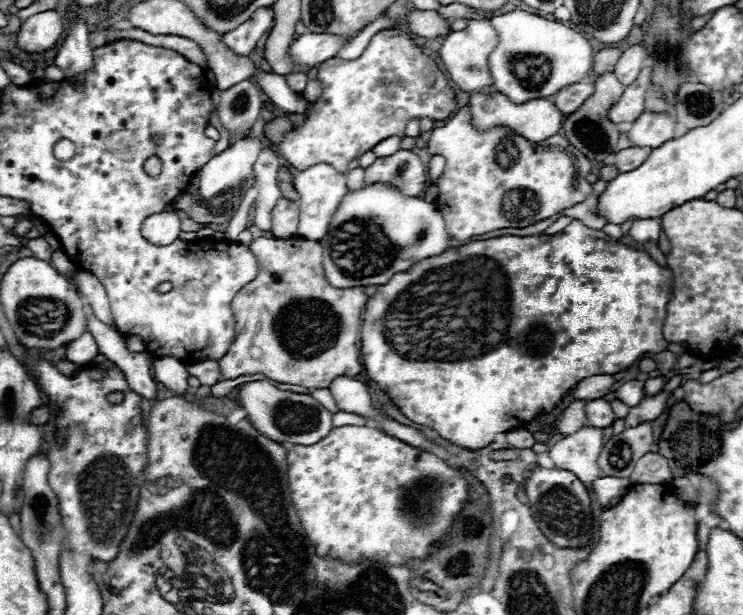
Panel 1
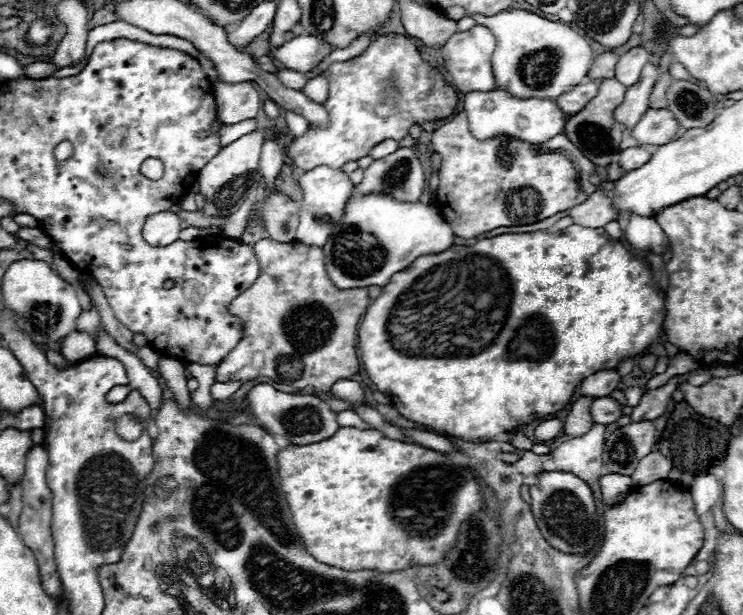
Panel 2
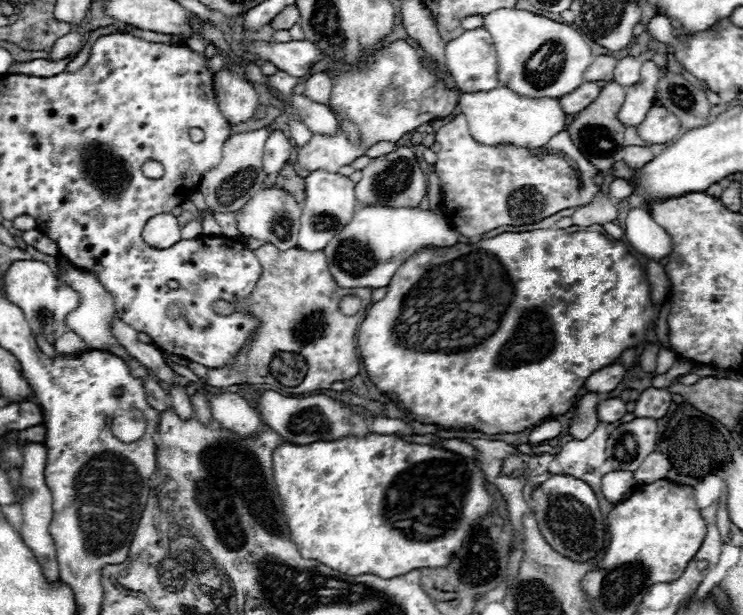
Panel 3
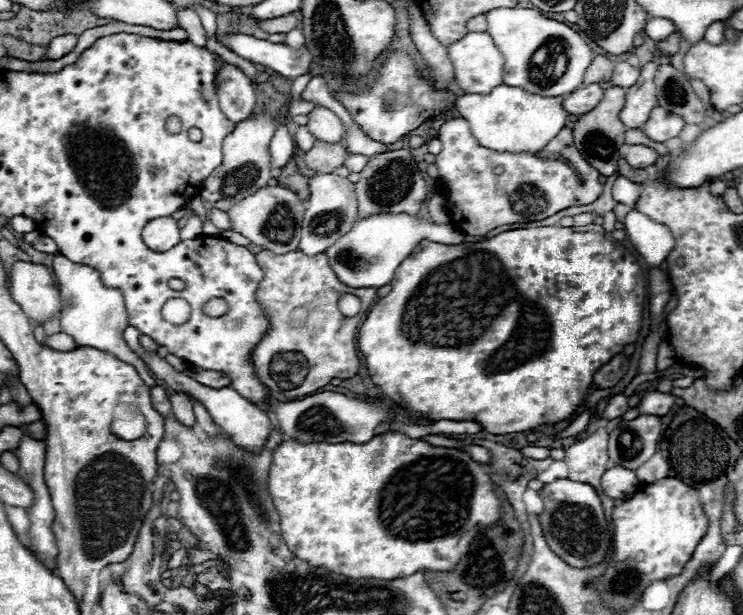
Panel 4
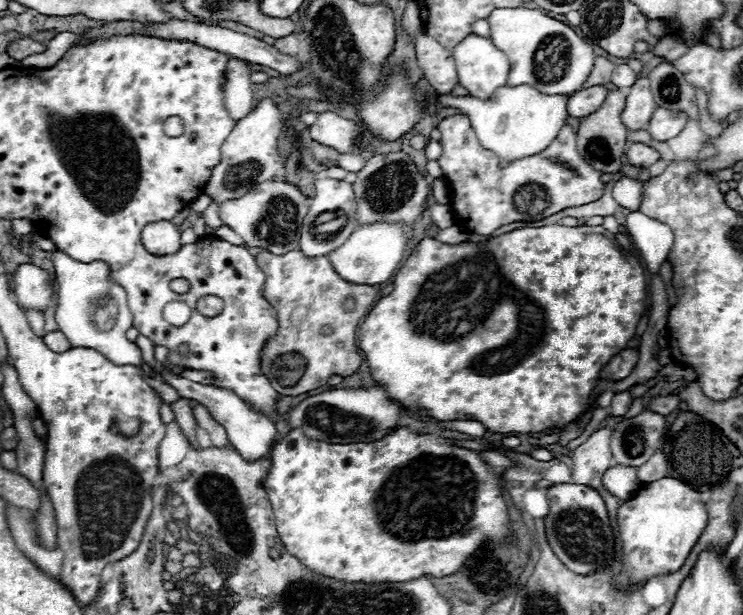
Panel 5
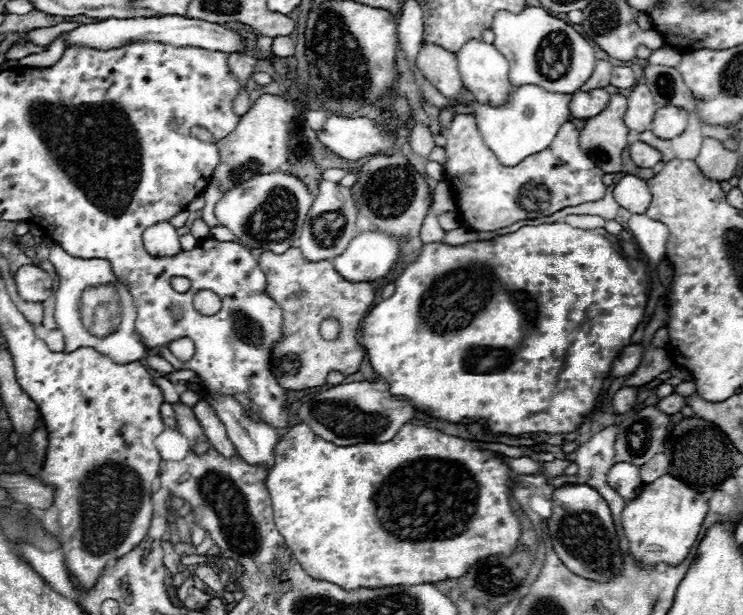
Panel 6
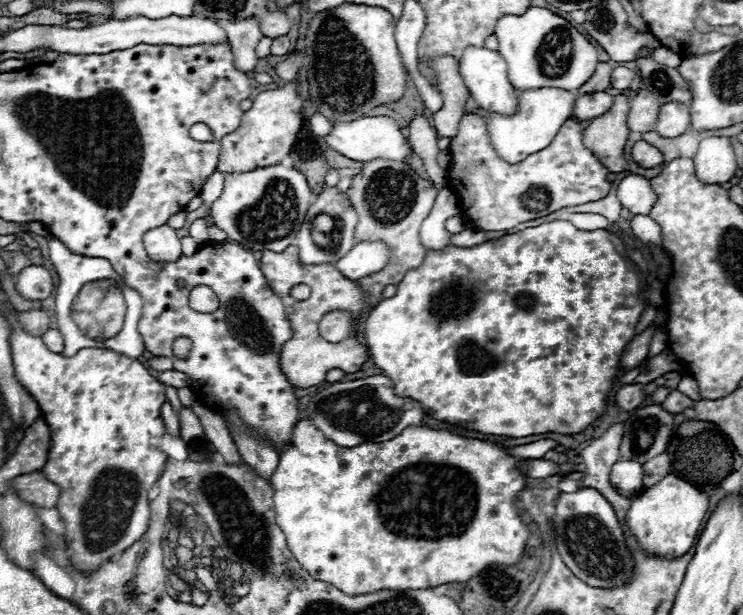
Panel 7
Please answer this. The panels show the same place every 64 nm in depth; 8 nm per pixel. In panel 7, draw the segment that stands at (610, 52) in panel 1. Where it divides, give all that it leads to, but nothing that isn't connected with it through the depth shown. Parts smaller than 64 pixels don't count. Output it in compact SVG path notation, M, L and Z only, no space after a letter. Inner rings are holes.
M600 62L598 68L596 68L596 72L594 72L594 76L584 86L578 88L578 94L604 92L606 88L610 88L610 72L612 72L612 68L608 64L604 64L604 62Z

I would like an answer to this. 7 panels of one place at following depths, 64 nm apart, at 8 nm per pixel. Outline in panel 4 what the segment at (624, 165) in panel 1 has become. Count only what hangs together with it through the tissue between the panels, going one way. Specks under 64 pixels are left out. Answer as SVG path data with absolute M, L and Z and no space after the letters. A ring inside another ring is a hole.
M634 144L634 146L628 146L628 152L624 158L634 168L646 168L646 166L652 166L660 158L660 154L656 154L656 150L648 148L648 146Z

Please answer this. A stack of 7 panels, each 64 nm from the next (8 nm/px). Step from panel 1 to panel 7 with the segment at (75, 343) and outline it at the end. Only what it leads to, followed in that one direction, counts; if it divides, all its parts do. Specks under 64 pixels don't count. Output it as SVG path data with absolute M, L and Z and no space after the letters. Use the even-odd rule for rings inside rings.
M50 328L48 332L44 332L42 334L42 340L44 340L44 344L52 350L52 352L62 352L64 350L64 342L62 342L62 334L56 330L56 328Z

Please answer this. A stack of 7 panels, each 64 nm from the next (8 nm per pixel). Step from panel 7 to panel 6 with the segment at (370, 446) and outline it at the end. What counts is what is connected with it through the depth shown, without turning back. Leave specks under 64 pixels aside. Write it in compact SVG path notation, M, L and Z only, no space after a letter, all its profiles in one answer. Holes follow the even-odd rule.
M304 422L292 426L276 444L276 464L268 472L266 486L272 496L272 508L274 508L274 520L284 536L288 548L292 550L294 558L300 562L300 566L318 580L326 580L332 584L342 586L344 590L358 590L358 588L384 588L384 586L416 586L416 584L434 584L442 580L462 578L468 574L472 566L478 562L500 556L510 558L520 542L520 522L512 512L510 506L510 492L516 480L512 478L510 466L502 460L502 454L492 450L478 448L476 440L464 440L456 436L448 436L440 430L408 424L392 442L364 443L352 446L337 446L332 442L324 442L320 436L312 432L312 428Z

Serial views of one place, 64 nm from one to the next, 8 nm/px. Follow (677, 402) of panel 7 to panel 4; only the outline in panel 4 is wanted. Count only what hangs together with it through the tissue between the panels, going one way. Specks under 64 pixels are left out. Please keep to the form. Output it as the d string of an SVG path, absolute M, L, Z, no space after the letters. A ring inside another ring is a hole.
M648 392L642 402L640 402L640 412L642 414L668 414L670 408L674 406L674 396L672 394L662 394L662 392Z

